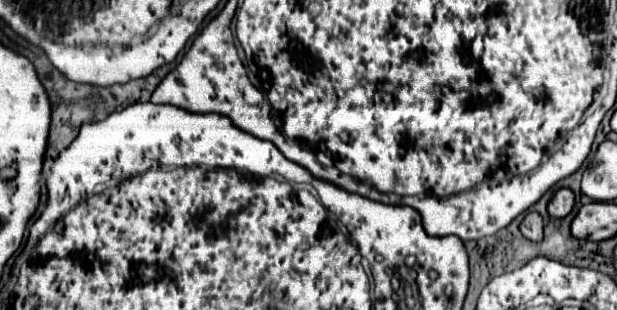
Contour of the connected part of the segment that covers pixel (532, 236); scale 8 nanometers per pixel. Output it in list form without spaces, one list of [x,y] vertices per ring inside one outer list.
[[[536,211],[528,213],[528,215],[524,217],[524,221],[520,223],[522,235],[524,235],[526,239],[530,239],[530,241],[542,241],[542,227],[544,227],[542,217],[540,217],[540,213],[536,213]]]

